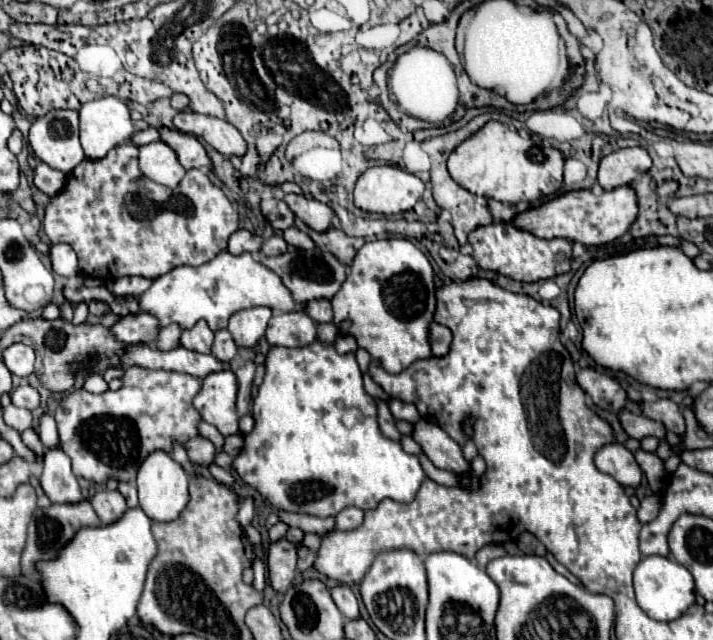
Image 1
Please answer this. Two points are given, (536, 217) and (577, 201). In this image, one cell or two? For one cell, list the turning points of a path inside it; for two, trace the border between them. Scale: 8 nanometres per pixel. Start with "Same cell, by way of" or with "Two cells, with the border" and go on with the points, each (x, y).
Same cell, by way of (557, 205)

